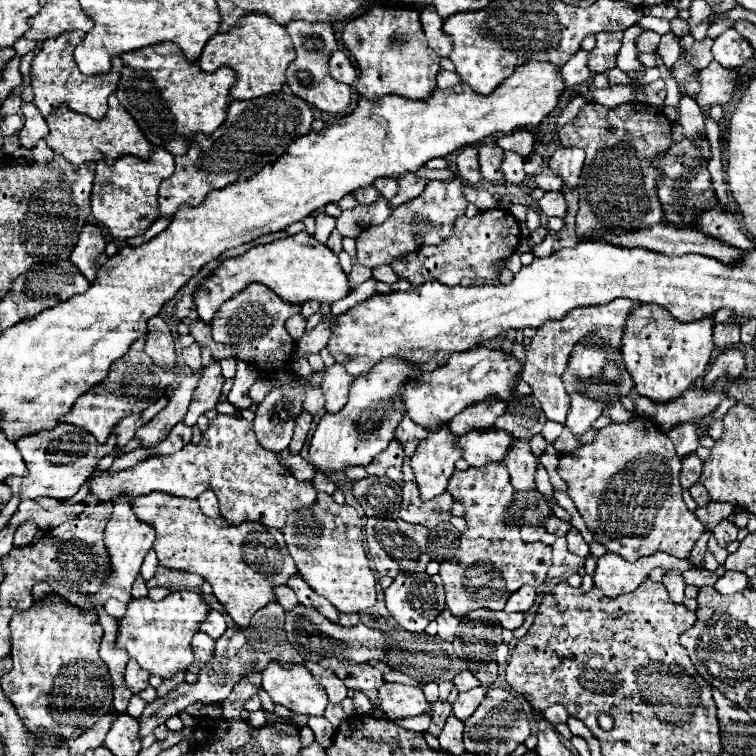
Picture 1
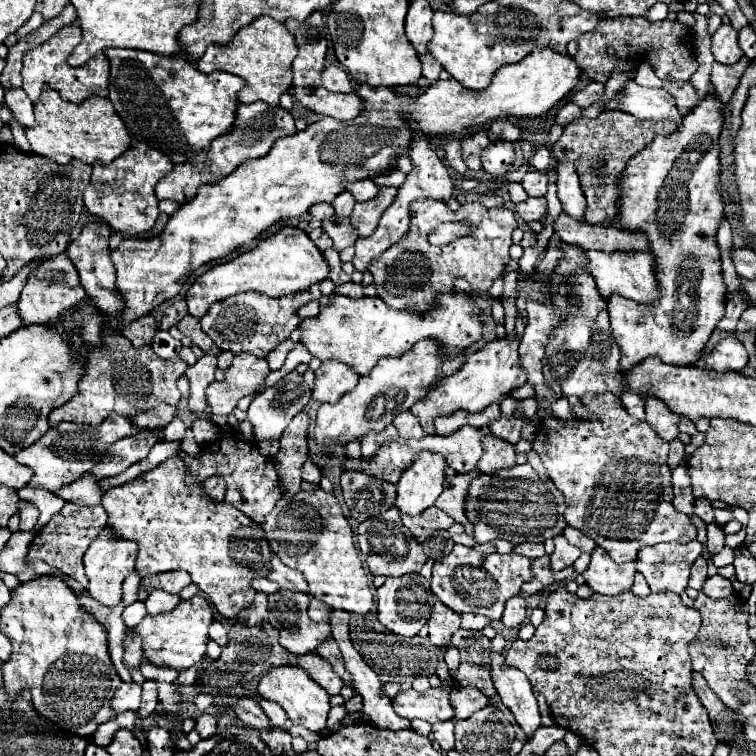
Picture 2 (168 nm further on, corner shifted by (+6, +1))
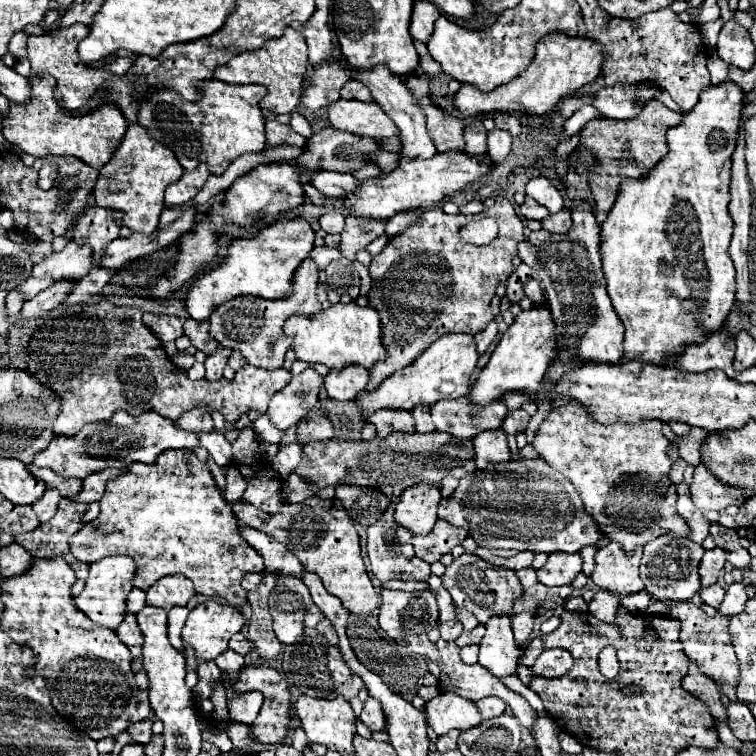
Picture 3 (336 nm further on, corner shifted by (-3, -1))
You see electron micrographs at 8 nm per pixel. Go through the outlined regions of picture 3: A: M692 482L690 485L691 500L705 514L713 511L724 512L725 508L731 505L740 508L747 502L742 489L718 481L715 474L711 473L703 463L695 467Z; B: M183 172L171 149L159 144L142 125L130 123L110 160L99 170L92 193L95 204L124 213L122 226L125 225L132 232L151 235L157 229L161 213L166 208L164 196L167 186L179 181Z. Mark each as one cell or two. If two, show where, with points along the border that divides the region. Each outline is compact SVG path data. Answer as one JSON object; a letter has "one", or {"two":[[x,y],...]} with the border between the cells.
{"A":"one","B":"one"}

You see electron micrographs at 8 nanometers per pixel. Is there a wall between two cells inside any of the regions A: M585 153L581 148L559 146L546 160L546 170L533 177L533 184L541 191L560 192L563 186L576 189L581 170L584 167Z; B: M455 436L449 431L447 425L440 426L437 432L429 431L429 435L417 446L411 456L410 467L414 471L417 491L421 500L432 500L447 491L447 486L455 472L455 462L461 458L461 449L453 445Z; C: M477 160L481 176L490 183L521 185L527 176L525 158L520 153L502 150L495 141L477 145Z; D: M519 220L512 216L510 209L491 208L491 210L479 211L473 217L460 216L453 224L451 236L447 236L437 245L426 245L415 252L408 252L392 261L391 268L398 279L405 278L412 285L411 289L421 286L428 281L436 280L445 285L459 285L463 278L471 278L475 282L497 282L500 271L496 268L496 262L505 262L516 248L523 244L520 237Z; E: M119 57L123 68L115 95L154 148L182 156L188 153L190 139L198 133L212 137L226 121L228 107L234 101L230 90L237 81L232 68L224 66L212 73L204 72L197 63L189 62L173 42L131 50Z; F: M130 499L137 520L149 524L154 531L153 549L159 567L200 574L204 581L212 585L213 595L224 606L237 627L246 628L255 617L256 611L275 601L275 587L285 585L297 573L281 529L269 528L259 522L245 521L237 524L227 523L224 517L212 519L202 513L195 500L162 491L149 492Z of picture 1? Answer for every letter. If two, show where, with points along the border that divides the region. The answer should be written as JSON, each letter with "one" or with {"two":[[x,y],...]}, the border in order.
{"A":{"two":[[546,169],[557,175],[562,180],[563,185]]},"B":"one","C":{"two":[[504,150],[500,157],[499,170],[505,181]]},"D":"one","E":"one","F":"one"}

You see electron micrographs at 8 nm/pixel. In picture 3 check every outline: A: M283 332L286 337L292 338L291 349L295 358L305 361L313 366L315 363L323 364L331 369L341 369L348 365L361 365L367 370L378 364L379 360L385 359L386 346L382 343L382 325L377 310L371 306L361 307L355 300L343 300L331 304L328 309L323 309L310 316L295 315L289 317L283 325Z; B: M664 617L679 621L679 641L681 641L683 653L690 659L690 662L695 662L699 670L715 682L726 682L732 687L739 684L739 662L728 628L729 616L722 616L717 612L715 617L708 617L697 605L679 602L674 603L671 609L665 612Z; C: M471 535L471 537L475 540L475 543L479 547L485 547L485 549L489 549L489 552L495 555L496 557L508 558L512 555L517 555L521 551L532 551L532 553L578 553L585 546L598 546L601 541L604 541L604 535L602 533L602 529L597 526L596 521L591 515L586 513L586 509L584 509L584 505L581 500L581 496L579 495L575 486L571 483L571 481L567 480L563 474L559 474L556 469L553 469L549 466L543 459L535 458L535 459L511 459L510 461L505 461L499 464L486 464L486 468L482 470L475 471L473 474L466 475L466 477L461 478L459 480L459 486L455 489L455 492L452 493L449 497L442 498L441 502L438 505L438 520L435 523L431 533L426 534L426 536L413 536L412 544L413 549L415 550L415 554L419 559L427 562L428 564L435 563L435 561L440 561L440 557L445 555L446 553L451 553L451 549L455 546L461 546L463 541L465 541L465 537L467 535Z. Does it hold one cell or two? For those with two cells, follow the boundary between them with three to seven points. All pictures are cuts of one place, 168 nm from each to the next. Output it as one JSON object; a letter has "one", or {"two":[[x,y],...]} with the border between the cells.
{"A":"one","B":"one","C":{"two":[[438,519],[443,518],[454,526],[462,527],[468,533]]}}

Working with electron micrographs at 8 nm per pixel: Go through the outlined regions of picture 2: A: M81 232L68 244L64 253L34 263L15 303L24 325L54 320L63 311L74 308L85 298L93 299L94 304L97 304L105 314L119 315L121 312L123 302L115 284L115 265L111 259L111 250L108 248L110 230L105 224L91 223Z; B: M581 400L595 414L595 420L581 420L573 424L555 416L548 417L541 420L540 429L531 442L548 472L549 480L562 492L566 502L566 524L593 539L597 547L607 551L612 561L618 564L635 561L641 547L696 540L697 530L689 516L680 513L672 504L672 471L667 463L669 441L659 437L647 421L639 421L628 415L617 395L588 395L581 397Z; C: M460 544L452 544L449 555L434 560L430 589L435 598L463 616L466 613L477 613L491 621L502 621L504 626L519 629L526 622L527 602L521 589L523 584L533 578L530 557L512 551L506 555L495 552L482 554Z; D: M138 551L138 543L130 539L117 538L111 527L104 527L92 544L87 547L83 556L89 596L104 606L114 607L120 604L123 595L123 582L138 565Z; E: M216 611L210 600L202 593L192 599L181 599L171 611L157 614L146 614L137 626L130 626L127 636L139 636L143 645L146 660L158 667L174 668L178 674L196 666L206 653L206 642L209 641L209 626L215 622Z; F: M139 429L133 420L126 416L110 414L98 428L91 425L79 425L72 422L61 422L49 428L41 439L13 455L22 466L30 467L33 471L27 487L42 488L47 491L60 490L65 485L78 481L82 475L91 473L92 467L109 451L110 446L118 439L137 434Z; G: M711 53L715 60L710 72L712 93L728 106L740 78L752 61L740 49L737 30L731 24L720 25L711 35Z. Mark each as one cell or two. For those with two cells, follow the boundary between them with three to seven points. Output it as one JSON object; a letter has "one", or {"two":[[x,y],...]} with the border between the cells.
{"A":{"two":[[65,251],[77,271],[79,282],[87,297]]},"B":"one","C":{"two":[[520,594],[515,594],[504,604],[500,617],[501,620]]},"D":"one","E":"one","F":"one","G":{"two":[[745,56],[731,64],[715,62]]}}

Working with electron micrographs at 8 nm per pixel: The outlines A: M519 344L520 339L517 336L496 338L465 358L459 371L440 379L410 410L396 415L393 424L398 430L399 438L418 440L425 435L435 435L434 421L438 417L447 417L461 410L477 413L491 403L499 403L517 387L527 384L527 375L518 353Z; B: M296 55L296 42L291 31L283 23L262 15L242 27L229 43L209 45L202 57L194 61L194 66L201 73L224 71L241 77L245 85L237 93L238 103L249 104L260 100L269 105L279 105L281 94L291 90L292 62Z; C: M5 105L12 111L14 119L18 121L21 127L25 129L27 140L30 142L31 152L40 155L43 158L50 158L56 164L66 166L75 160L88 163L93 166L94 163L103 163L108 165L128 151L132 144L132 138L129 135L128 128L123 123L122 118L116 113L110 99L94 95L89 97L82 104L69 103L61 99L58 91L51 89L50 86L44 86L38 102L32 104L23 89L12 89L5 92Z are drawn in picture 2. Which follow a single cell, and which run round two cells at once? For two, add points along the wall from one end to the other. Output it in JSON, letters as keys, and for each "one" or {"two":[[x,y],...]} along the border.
{"A":{"two":[[410,410],[409,412],[419,422],[425,434]]},"B":"one","C":{"two":[[34,104],[34,123],[25,130]]}}

